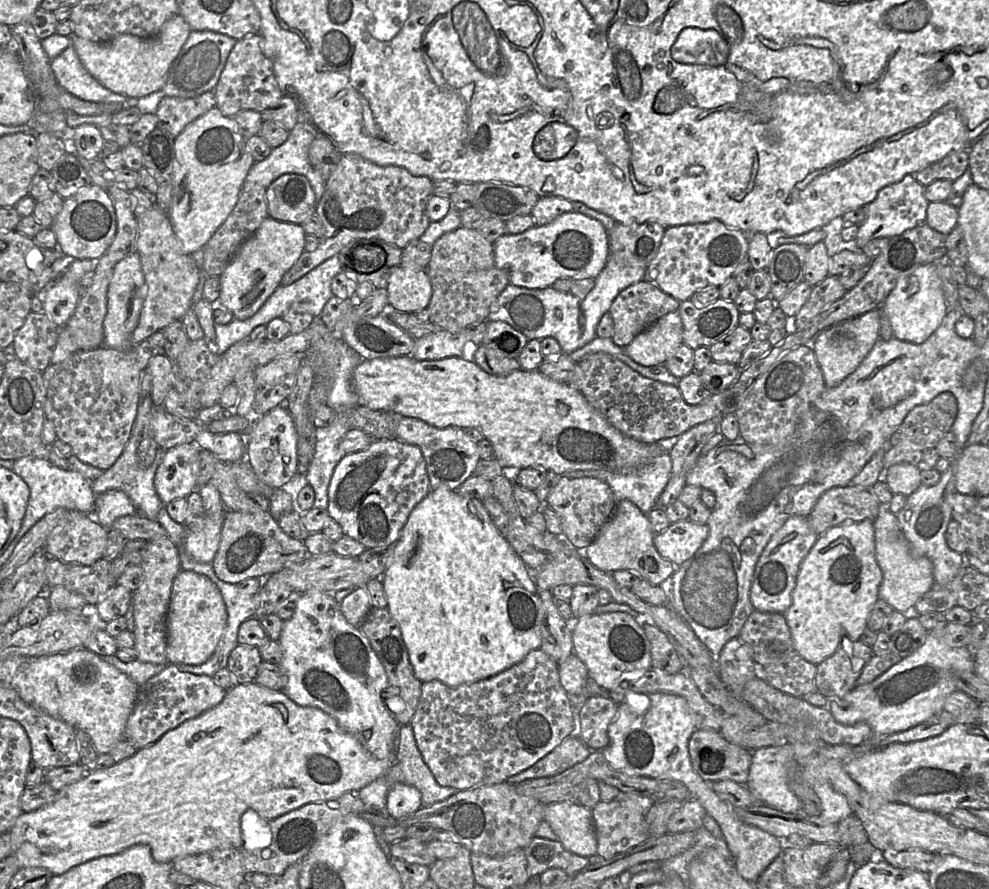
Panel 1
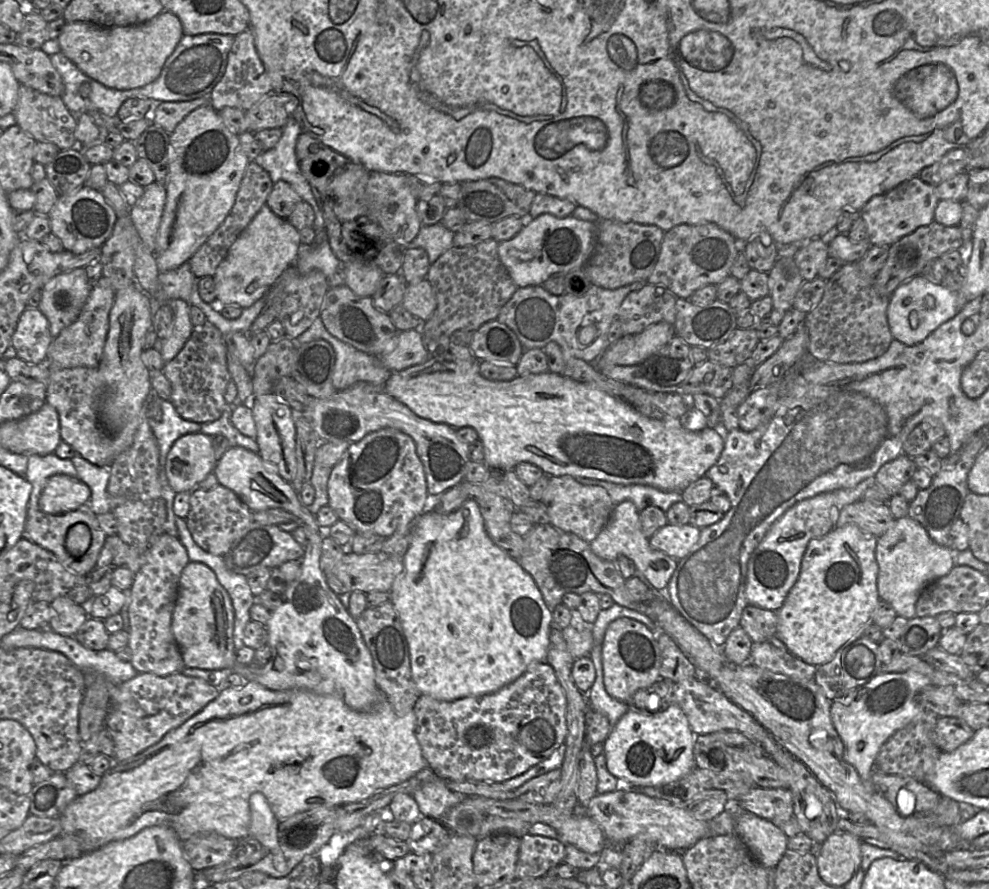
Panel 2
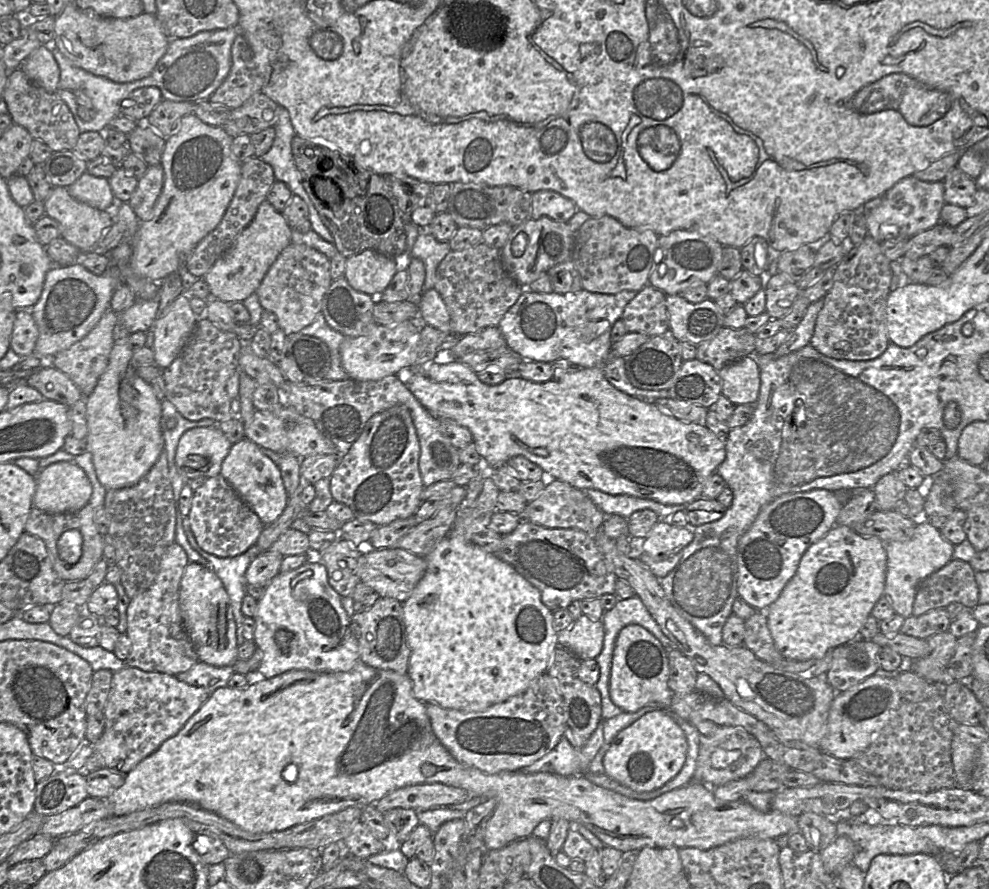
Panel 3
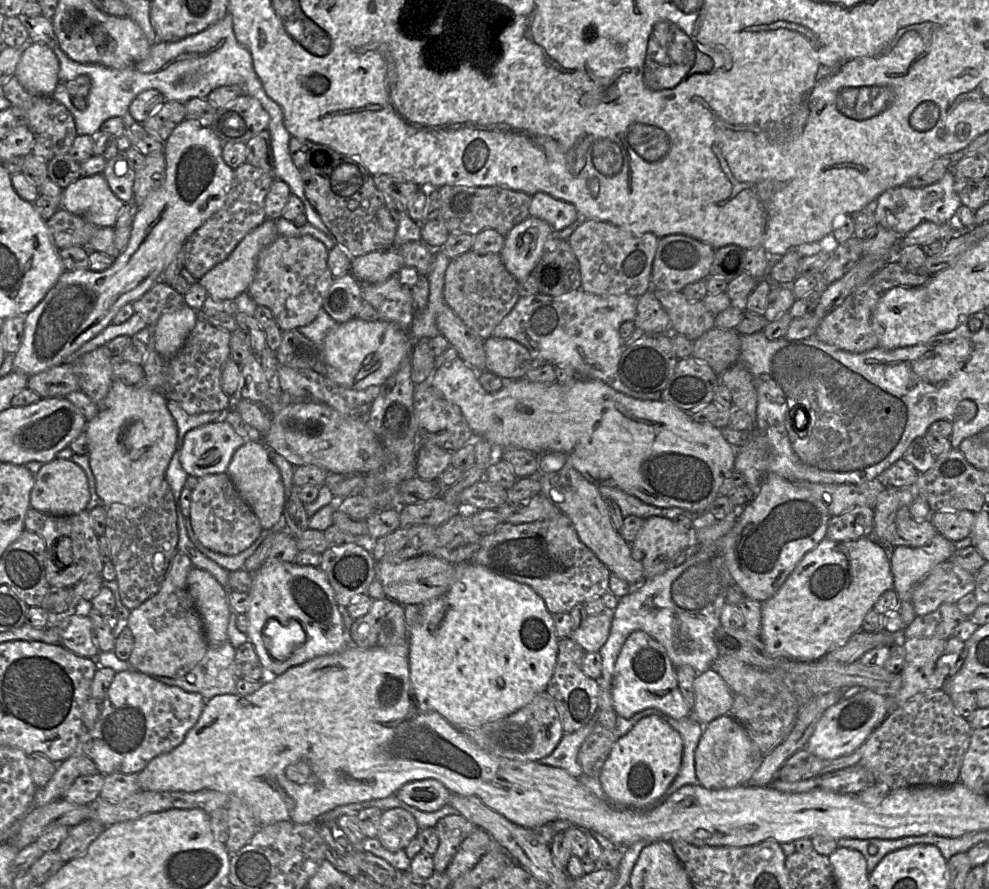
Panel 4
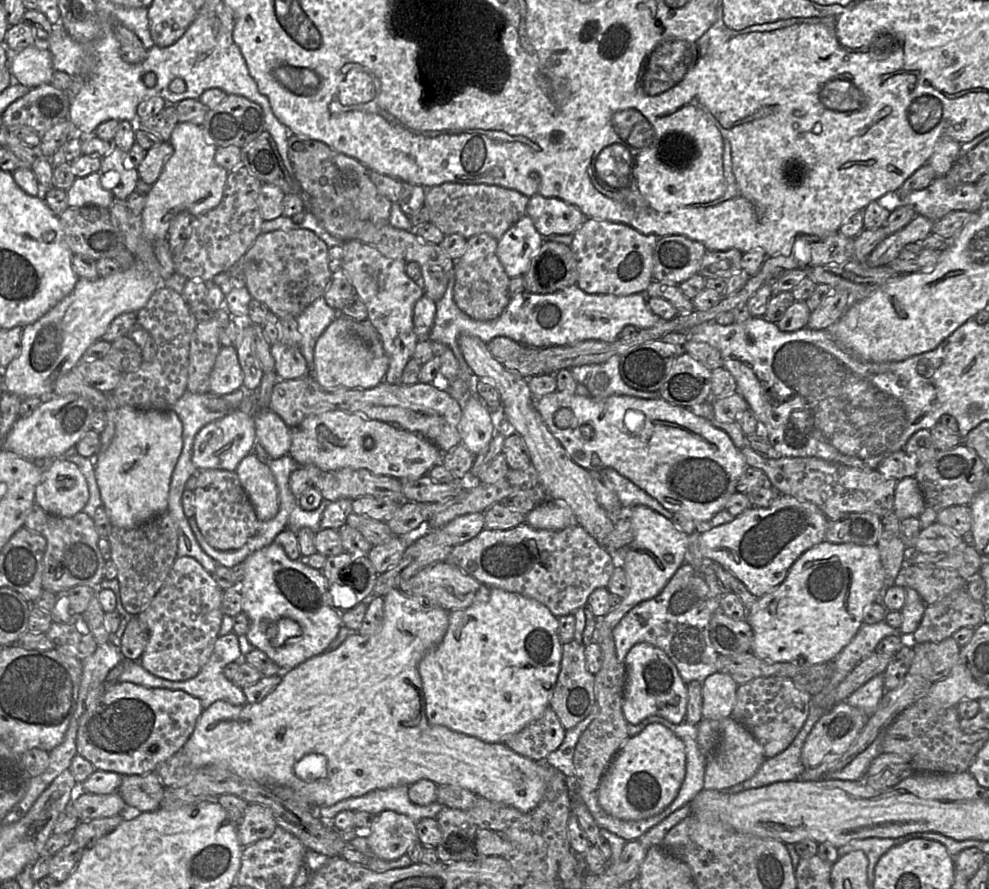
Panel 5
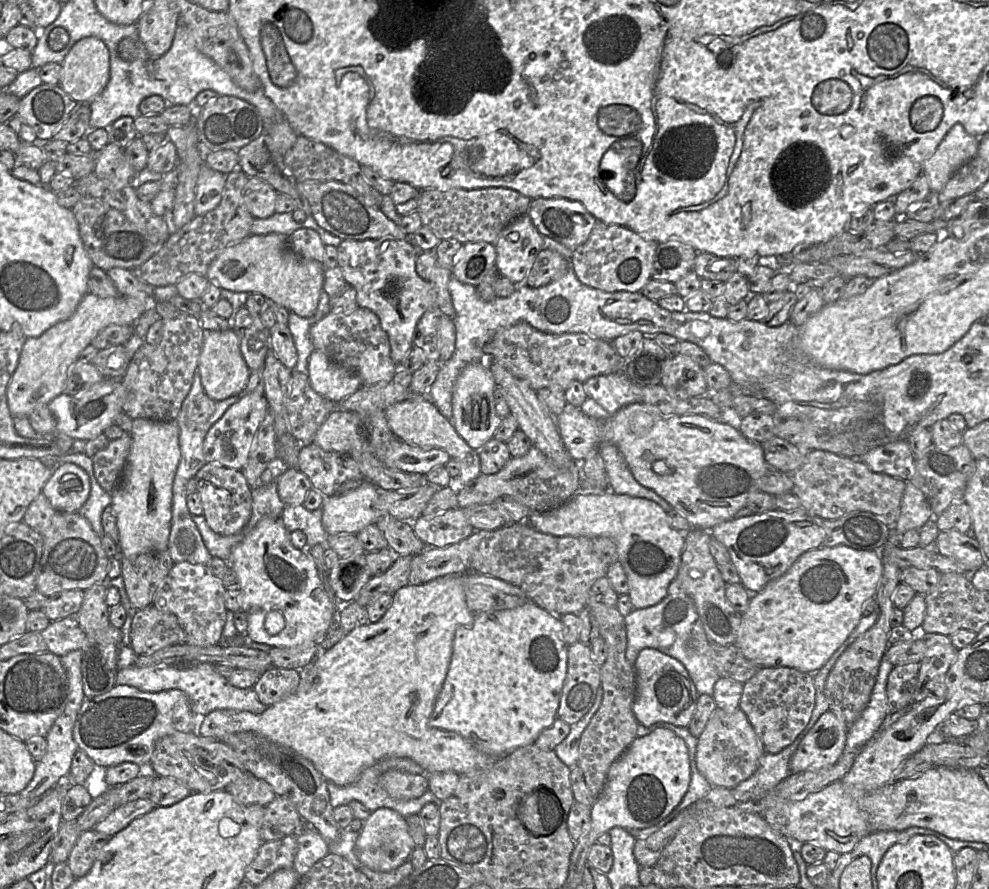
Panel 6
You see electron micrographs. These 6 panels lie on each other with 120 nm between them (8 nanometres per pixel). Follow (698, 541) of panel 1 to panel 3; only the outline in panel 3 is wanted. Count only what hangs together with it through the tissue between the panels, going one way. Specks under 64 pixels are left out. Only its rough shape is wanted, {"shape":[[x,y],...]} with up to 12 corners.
{"shape":[[660,519],[644,539],[643,551],[655,560],[681,552],[694,527]]}

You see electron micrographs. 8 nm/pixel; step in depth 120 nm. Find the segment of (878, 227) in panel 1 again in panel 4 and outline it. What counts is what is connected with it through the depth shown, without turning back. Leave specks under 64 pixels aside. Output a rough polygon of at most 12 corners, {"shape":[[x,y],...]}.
{"shape":[[949,169],[936,183],[902,185],[875,200],[877,225],[904,236],[949,224],[962,206]]}

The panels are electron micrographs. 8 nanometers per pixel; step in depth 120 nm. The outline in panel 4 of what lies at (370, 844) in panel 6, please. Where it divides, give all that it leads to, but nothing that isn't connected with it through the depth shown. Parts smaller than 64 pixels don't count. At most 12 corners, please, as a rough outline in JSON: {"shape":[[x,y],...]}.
{"shape":[[403,808],[383,811],[377,839],[404,850],[419,833]]}

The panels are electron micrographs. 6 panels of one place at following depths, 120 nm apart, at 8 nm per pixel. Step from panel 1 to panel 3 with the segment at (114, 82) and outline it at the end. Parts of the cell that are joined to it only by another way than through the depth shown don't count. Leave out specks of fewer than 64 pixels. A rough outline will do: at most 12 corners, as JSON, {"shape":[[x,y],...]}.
{"shape":[[74,1],[53,45],[116,83],[149,76],[169,40],[156,14],[102,17]]}

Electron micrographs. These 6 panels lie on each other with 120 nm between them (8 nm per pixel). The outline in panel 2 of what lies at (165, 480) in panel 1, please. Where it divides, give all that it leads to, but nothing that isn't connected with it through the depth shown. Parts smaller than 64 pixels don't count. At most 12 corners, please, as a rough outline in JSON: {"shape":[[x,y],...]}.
{"shape":[[183,435],[166,458],[176,493],[191,492],[217,460],[212,436]]}

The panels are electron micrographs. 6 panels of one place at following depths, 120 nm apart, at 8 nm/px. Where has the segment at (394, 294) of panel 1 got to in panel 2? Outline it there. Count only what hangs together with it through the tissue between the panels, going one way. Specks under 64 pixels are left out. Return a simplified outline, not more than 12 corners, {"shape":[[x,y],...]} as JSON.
{"shape":[[425,278],[407,284],[400,304],[427,321],[437,307]]}

